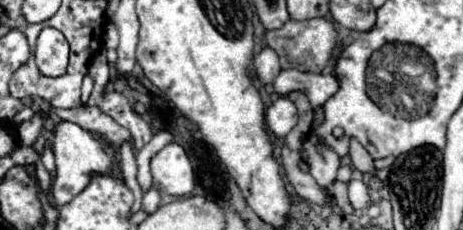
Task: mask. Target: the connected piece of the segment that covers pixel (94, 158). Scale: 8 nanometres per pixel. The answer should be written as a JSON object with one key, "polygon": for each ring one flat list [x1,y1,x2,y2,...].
{"polygon":[[73,122,55,124,53,154,57,164,57,176,51,184,51,194,57,208,65,206,69,200,73,200,73,196,77,196,77,192,85,188,85,184,89,182,89,172,111,172,111,158,103,150,101,142,93,134,89,134,87,130,83,130,79,124,73,124]]}

